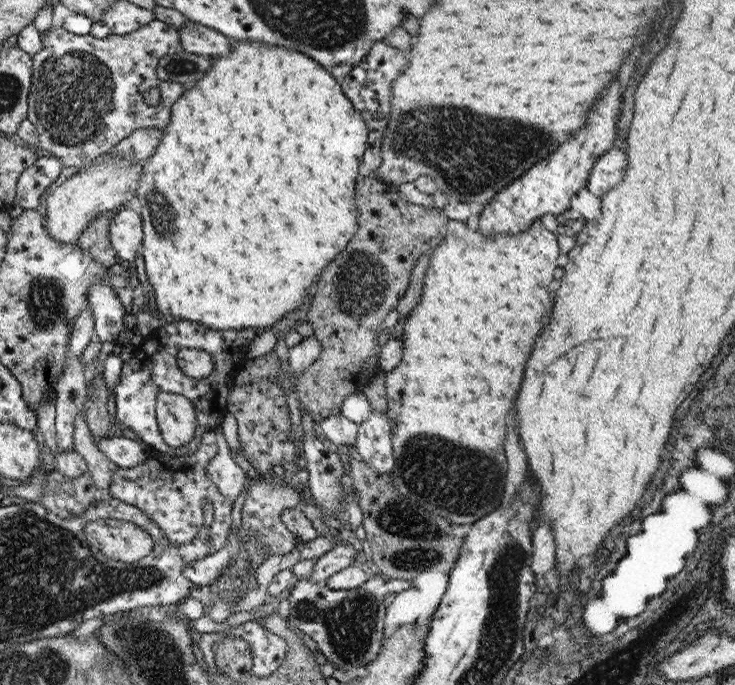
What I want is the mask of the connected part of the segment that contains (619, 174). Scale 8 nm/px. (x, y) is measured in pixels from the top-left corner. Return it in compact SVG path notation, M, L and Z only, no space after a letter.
M613 147L592 165L586 187L594 196L600 197L604 191L620 182L626 169L628 169L627 150Z

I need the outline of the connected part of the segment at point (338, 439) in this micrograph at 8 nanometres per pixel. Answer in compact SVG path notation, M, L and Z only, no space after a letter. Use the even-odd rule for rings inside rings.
M338 414L338 416L328 416L321 421L318 430L329 446L347 446L350 449L357 442L359 425Z

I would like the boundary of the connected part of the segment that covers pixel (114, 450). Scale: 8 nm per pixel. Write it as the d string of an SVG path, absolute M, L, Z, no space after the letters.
M106 436L94 439L95 446L109 460L112 460L118 467L135 468L145 462L145 458L151 455L149 448L144 448L138 442L122 436Z

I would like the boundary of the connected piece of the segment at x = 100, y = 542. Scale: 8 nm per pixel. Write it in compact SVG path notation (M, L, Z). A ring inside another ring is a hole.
M124 519L86 522L83 532L100 552L124 563L134 563L148 556L157 544L149 538L148 531Z

